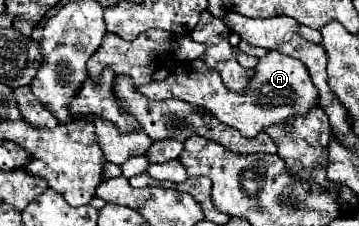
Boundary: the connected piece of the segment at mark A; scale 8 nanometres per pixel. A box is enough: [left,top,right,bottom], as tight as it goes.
[137,52,315,138]

